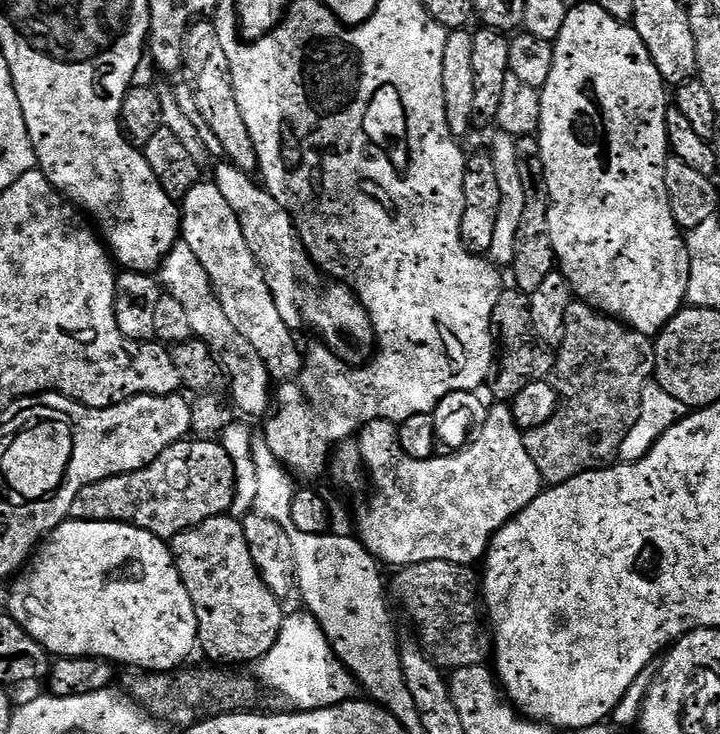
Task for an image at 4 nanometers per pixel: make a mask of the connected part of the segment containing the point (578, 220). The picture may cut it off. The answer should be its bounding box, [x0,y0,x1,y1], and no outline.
[538,2,690,337]

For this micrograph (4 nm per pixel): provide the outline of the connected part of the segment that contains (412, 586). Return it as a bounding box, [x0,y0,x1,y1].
[390,560,494,670]

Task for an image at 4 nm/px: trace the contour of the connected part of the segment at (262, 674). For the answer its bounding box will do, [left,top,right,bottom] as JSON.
[254,610,358,712]

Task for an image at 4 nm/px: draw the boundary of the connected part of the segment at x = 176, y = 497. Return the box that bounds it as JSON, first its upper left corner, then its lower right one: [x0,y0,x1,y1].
[74,438,236,542]

